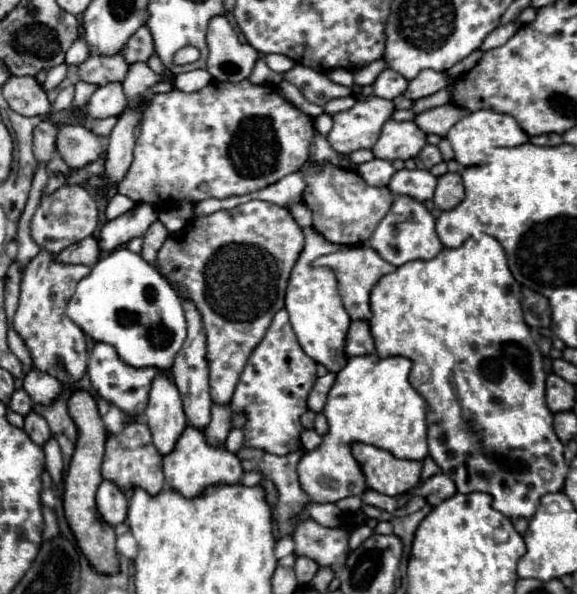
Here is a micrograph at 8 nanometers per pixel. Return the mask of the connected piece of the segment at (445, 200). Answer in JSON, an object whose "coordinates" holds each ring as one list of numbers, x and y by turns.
{"coordinates":[[444,174,438,178,438,186,434,192,434,206,438,210,452,210,456,208,464,198,464,184,460,174]]}

